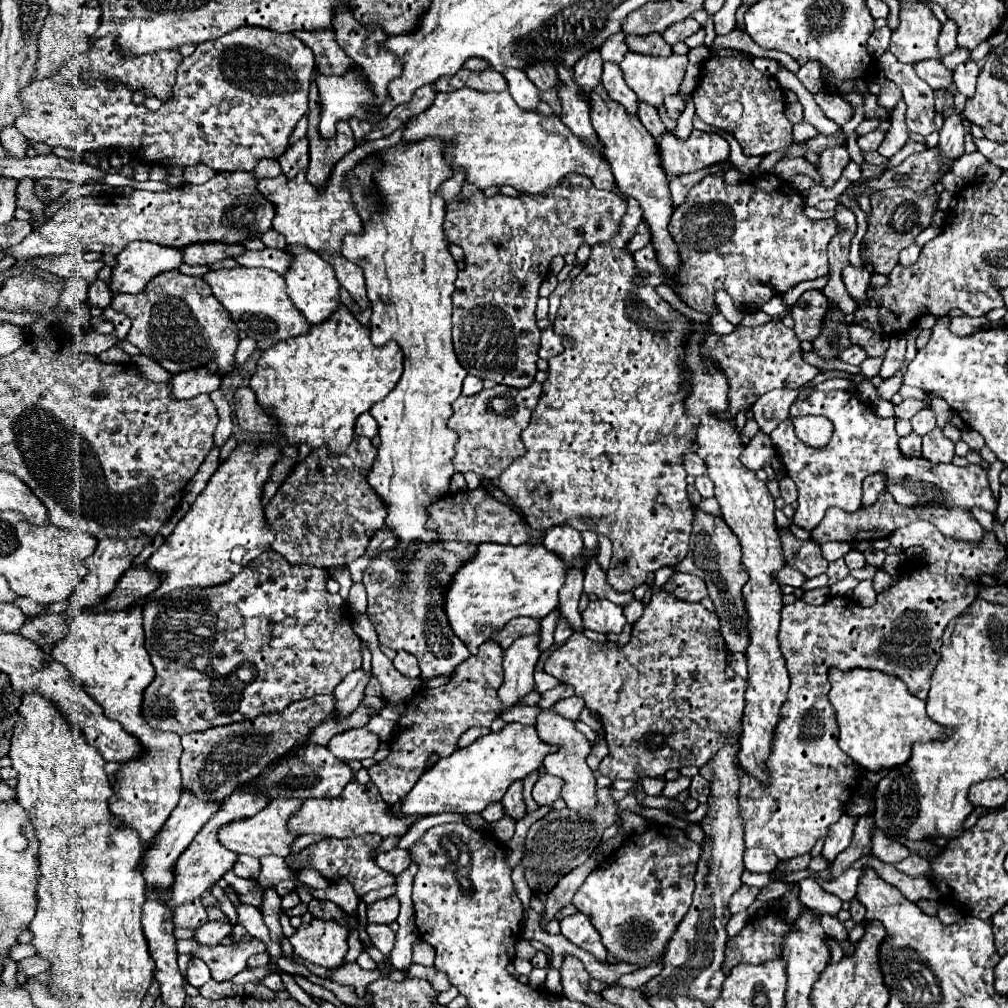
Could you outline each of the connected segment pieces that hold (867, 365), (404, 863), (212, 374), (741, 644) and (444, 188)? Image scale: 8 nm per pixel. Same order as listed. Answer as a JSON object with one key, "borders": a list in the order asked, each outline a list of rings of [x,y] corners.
{"borders":[[[[864,359],[864,363],[860,365],[860,375],[872,379],[872,377],[876,377],[880,373],[880,365],[882,365],[882,361],[866,361]]],[[[392,849],[392,851],[386,851],[386,853],[380,853],[376,857],[376,863],[392,873],[392,875],[400,875],[400,871],[404,871],[408,865],[410,865],[410,851],[408,849]]],[[[214,363],[200,367],[200,369],[190,369],[178,375],[172,375],[170,379],[170,391],[174,399],[190,399],[200,393],[212,393],[214,389],[220,387],[220,375]]],[[[694,507],[696,515],[692,521],[692,535],[690,535],[690,551],[688,555],[674,567],[676,571],[682,573],[692,573],[698,575],[706,581],[710,599],[716,605],[718,617],[720,617],[720,627],[722,627],[722,637],[726,639],[726,645],[732,653],[744,653],[748,647],[748,621],[746,621],[746,611],[742,603],[742,587],[748,581],[748,575],[744,567],[740,565],[740,543],[736,535],[732,535],[732,529],[724,523],[720,515],[710,515],[702,511],[700,507]]],[[[456,169],[454,175],[440,185],[440,195],[442,195],[442,199],[444,199],[446,203],[452,203],[452,199],[454,199],[456,195],[460,195],[462,183],[464,183],[464,173],[462,173],[460,169]]]]}

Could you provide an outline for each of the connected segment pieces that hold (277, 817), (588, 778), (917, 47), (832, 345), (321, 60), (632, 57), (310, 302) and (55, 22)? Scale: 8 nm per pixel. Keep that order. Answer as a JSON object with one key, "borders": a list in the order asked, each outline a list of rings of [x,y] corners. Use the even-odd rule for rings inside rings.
{"borders":[[[[288,799],[288,801],[270,801],[260,813],[256,813],[254,817],[248,819],[238,819],[232,823],[226,823],[220,831],[218,831],[218,841],[234,851],[234,853],[248,853],[252,857],[264,857],[264,855],[280,855],[286,857],[290,855],[290,843],[294,841],[296,835],[286,831],[286,821],[292,813],[296,813],[300,809],[300,801],[298,799]]],[[[544,709],[538,715],[538,723],[536,723],[536,731],[538,737],[548,743],[548,745],[556,745],[558,751],[556,753],[548,753],[544,757],[544,769],[548,775],[558,775],[560,779],[564,779],[564,789],[562,789],[562,799],[566,801],[568,809],[594,809],[598,807],[598,797],[596,797],[596,777],[594,771],[586,765],[586,757],[590,753],[590,743],[588,739],[576,731],[574,723],[570,719],[564,719],[562,715]]],[[[900,1],[900,25],[892,31],[888,51],[902,63],[934,59],[938,55],[938,33],[940,21],[932,15],[926,3]]],[[[828,301],[822,333],[812,341],[812,353],[822,359],[840,359],[840,351],[852,345],[848,327],[850,325],[846,323],[846,315],[842,313],[842,309],[834,301]]],[[[294,31],[294,35],[304,41],[306,47],[312,49],[316,57],[316,69],[326,75],[342,75],[346,73],[354,63],[340,51],[334,31],[322,31],[322,33],[308,33],[308,31]]],[[[628,51],[620,63],[626,85],[640,101],[660,107],[664,97],[676,95],[688,67],[686,55],[648,57]]],[[[288,245],[286,251],[294,255],[292,267],[284,273],[288,295],[292,303],[302,311],[302,315],[308,319],[310,325],[320,325],[340,307],[340,285],[338,285],[340,281],[336,279],[334,267],[304,245]]],[[[50,13],[44,19],[44,27],[40,31],[38,61],[32,79],[38,81],[52,77],[56,71],[62,71],[64,63],[72,59],[72,55],[80,55],[84,51],[88,51],[88,37],[66,25],[62,15]]]]}

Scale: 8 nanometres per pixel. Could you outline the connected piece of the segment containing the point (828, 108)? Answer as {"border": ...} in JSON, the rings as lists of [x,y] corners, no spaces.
{"border":[[[828,87],[818,91],[814,95],[814,99],[820,105],[820,109],[824,111],[824,115],[828,115],[828,119],[832,119],[838,125],[844,125],[852,117],[852,107],[836,91],[832,91]]]}

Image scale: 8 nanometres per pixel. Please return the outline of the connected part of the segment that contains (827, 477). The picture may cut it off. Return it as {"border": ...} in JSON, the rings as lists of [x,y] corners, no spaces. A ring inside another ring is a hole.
{"border":[[[814,391],[806,399],[796,399],[790,407],[790,417],[782,421],[772,433],[770,439],[778,457],[784,463],[786,475],[798,487],[798,509],[794,515],[794,525],[812,531],[824,517],[830,507],[840,507],[844,511],[860,509],[862,481],[872,473],[882,473],[886,477],[884,489],[894,497],[896,503],[904,507],[962,507],[974,509],[980,507],[988,513],[996,513],[998,499],[994,497],[988,481],[988,471],[980,465],[956,467],[952,463],[940,463],[940,469],[934,469],[932,463],[924,457],[908,459],[898,449],[898,433],[894,417],[878,417],[870,405],[866,405],[856,391]],[[798,415],[824,415],[834,423],[834,435],[828,445],[814,449],[804,445],[794,435],[792,419]]]}

